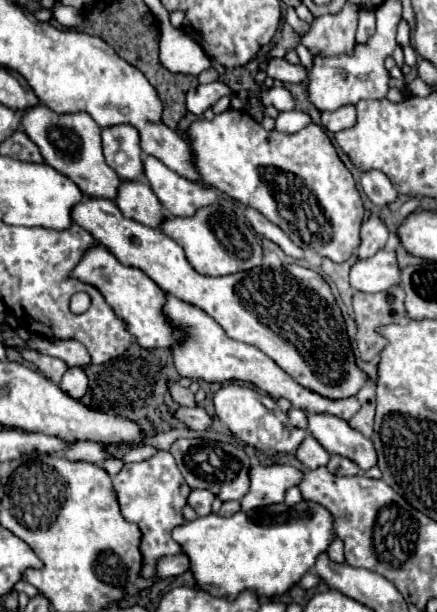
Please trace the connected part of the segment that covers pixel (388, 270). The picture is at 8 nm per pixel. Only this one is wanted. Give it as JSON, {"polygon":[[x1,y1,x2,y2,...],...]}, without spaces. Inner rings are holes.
{"polygon":[[380,250,368,260,358,260,350,268,350,286,360,292,384,292,400,282,400,268,394,252]]}

